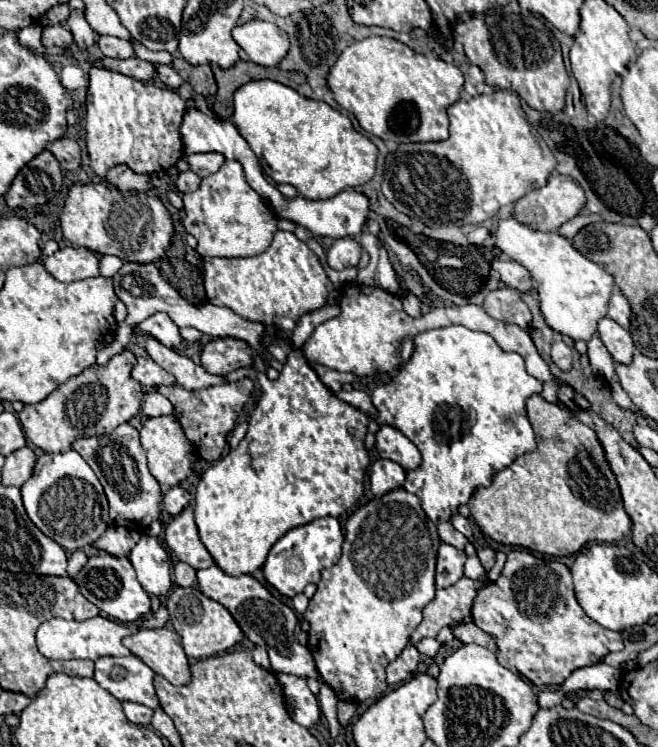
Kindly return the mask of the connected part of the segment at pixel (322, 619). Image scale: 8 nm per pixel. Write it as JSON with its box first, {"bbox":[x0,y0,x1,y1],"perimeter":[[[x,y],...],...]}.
{"bbox":[303,489,439,701],"perimeter":[[[395,489],[359,507],[345,523],[341,559],[321,573],[317,593],[303,619],[309,623],[309,651],[325,683],[345,701],[367,701],[387,691],[385,667],[407,647],[409,635],[421,621],[421,611],[435,597],[435,557],[439,549],[435,523],[423,513],[419,497]]]}

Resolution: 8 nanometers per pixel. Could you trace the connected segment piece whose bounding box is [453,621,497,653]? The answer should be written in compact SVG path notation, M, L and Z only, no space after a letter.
M457 623L453 625L453 635L461 641L461 643L477 643L481 647L487 647L489 651L497 651L495 639L491 635L487 635L485 631L481 631L475 623Z

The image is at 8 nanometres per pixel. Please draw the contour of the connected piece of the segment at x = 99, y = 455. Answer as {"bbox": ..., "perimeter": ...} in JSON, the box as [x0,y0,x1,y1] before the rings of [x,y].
{"bbox":[71,423,163,531],"perimeter":[[[123,423],[107,435],[75,439],[71,447],[87,461],[87,465],[99,477],[109,501],[111,525],[125,527],[129,531],[145,531],[149,523],[159,517],[163,493],[159,483],[147,469],[145,451],[139,443],[139,433],[135,427],[131,427],[129,423]]]}

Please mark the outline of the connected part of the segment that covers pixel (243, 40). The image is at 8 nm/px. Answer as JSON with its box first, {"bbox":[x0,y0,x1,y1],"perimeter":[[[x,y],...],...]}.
{"bbox":[233,21,289,67],"perimeter":[[[249,21],[233,29],[233,39],[249,55],[249,59],[263,67],[277,67],[289,53],[289,37],[277,25],[267,21]]]}

